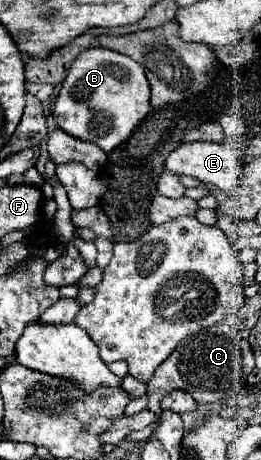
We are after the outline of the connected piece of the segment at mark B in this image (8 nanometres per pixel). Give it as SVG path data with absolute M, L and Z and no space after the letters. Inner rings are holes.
M91 46L73 62L57 96L53 116L57 126L67 134L93 142L109 152L131 136L149 110L149 82L143 68L125 54Z

